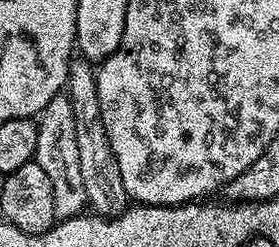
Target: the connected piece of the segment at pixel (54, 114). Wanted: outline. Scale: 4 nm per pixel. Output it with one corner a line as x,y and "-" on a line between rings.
68,92
54,95
51,103
37,121
37,156
39,167
51,179
51,195
55,195
55,211
58,218
76,217
86,208
83,178
79,172
79,150
75,144
75,111
69,102

